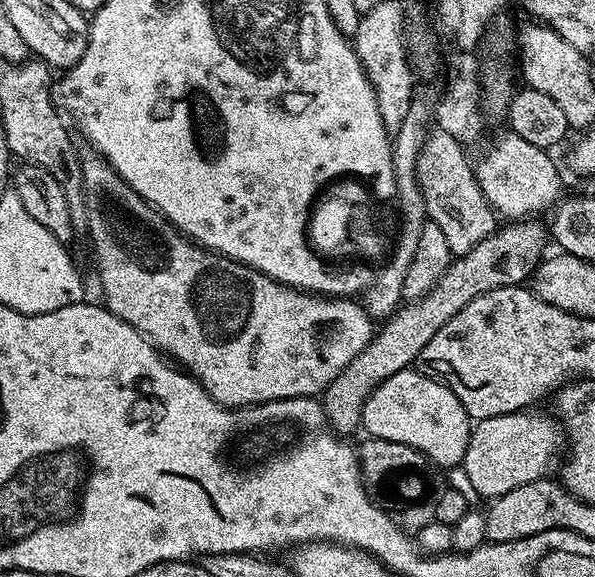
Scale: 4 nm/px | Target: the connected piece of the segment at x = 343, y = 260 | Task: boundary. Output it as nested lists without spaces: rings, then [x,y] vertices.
[[[358,175],[352,177],[338,177],[325,186],[318,185],[308,193],[308,244],[306,248],[312,252],[312,257],[318,262],[324,262],[328,272],[334,273],[338,281],[343,281],[352,275],[354,266],[366,268],[366,256],[352,252],[352,210],[348,208],[360,196]]]

